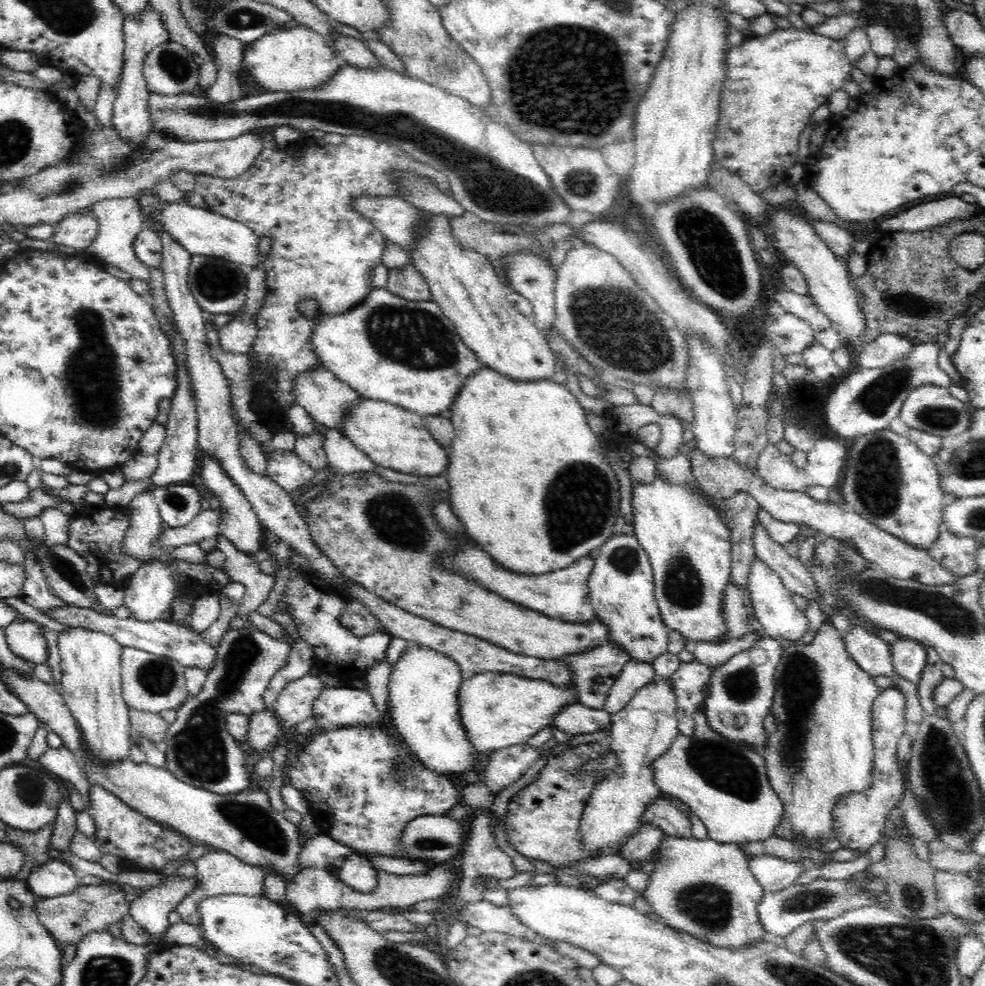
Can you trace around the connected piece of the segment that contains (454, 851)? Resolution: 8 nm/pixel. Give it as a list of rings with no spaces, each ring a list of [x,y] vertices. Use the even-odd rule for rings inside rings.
[[[446,815],[412,818],[400,838],[400,849],[411,860],[432,861],[435,865],[460,855],[466,833],[459,820]]]

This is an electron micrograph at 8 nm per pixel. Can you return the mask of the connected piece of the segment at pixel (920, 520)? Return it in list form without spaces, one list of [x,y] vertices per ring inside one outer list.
[[[885,429],[858,438],[845,460],[846,474],[842,496],[846,509],[852,509],[880,530],[924,550],[930,550],[940,534],[946,506],[937,460],[922,452],[912,440]]]

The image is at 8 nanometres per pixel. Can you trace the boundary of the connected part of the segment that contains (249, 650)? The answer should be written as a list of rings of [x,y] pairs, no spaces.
[[[254,626],[244,627],[241,629],[232,629],[224,634],[216,650],[216,662],[212,670],[207,672],[207,678],[202,686],[202,690],[194,696],[187,698],[186,702],[176,710],[176,720],[168,726],[166,738],[162,743],[162,748],[166,753],[166,767],[174,777],[182,782],[206,788],[214,793],[227,795],[241,793],[250,790],[253,783],[250,773],[244,765],[244,753],[240,750],[238,742],[225,728],[226,715],[230,713],[240,713],[243,715],[252,715],[256,712],[267,710],[263,694],[274,678],[274,674],[286,666],[286,660],[290,656],[290,645],[271,638],[268,634],[261,632]]]

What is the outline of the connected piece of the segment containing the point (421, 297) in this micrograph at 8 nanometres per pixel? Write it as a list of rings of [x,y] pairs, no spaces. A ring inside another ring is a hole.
[[[413,264],[404,268],[390,268],[386,290],[410,301],[430,301],[428,281]]]

